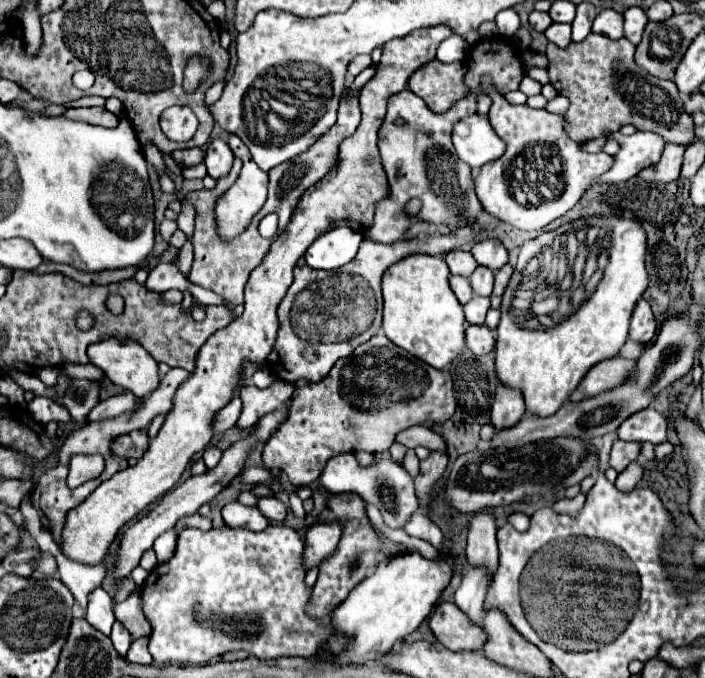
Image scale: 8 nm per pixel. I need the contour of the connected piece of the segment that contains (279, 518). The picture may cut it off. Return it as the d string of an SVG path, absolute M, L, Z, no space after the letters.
M261 496L257 500L257 510L273 522L283 522L287 516L287 506L281 500L277 500L275 496Z

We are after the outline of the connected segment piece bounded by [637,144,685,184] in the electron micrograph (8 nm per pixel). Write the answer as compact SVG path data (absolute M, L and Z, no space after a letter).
M667 144L663 150L661 160L655 166L649 166L637 174L645 182L655 182L655 184L669 184L679 178L681 172L681 162L683 162L683 148L677 144Z

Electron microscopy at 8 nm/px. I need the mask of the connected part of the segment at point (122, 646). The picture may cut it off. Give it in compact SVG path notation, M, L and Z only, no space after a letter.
M115 622L115 624L113 624L111 640L113 640L115 650L117 650L121 656L125 656L127 650L129 650L129 644L131 644L131 634L127 632L127 628L125 628L121 622Z

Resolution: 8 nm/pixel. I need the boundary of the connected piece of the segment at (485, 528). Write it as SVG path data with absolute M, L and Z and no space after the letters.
M479 512L471 520L467 538L467 562L471 566L489 566L491 574L495 574L499 562L495 532L493 516L489 512Z

